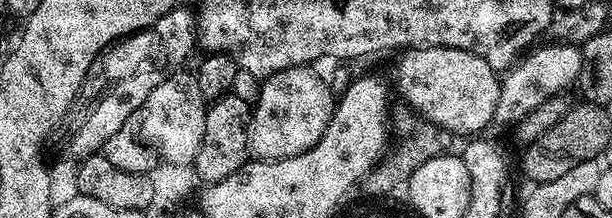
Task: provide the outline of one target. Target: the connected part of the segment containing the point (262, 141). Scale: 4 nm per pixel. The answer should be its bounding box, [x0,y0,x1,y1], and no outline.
[247,65,336,160]

